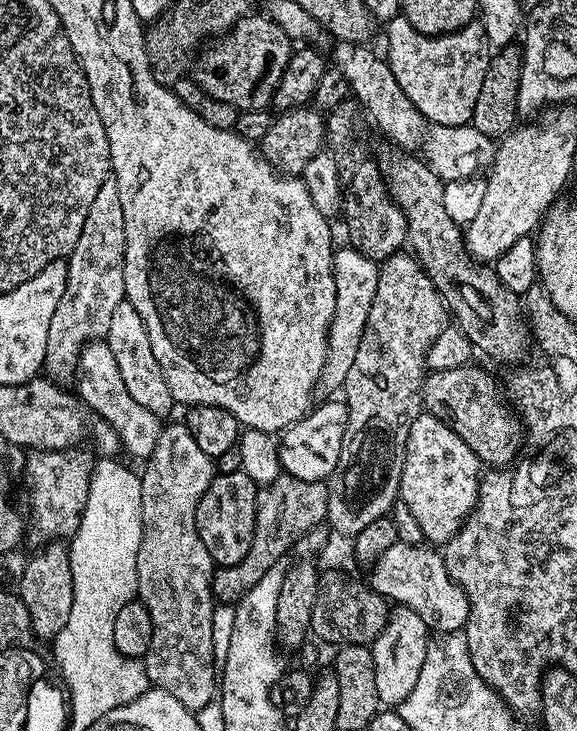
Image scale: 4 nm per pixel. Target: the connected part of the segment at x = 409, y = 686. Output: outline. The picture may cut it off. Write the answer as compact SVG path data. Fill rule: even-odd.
M400 606L389 615L388 624L382 630L382 634L370 645L374 654L381 705L399 706L412 693L414 686L418 686L418 674L422 674L422 662L426 662L429 643L429 626L413 609Z

